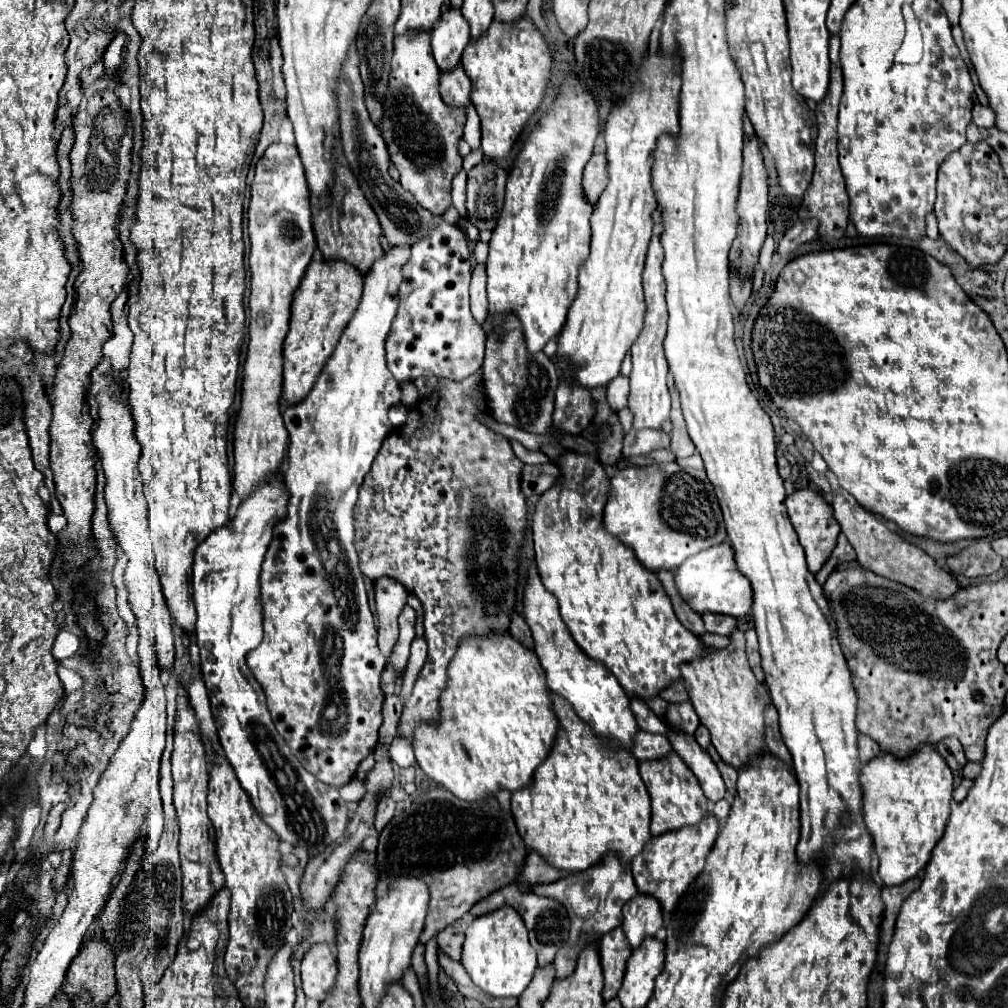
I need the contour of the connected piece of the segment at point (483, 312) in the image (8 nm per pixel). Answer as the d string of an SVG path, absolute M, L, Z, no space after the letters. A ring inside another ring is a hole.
M475 265L473 267L473 279L471 279L471 313L477 319L479 325L483 325L487 317L487 291L485 291L487 275L485 275L485 265Z

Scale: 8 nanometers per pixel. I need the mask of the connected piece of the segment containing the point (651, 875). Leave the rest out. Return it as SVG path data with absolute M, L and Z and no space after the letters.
M709 813L697 827L683 827L681 831L669 831L669 835L651 837L649 843L645 843L641 855L637 855L637 859L631 863L639 893L653 895L661 903L663 911L669 913L677 905L679 897L687 891L689 883L703 871L705 857L713 847L717 831L719 823L715 815Z

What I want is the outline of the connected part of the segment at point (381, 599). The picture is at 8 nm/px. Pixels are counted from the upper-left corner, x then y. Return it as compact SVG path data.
M381 577L375 581L375 609L379 619L379 649L387 657L397 641L397 617L405 607L407 591L395 579Z

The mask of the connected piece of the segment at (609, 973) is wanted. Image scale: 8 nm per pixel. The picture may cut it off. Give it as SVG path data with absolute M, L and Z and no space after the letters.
M617 927L611 933L601 937L599 955L601 955L603 975L605 975L603 999L609 1001L621 989L625 967L627 967L627 959L631 955L631 947L629 947L629 943L625 943L625 933L623 933L621 927Z

